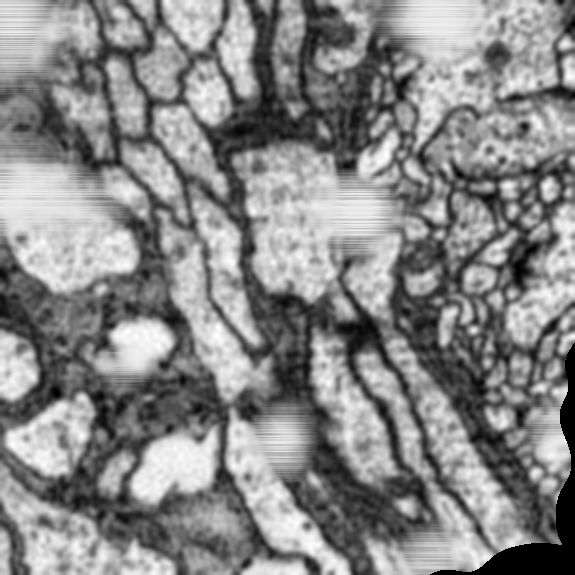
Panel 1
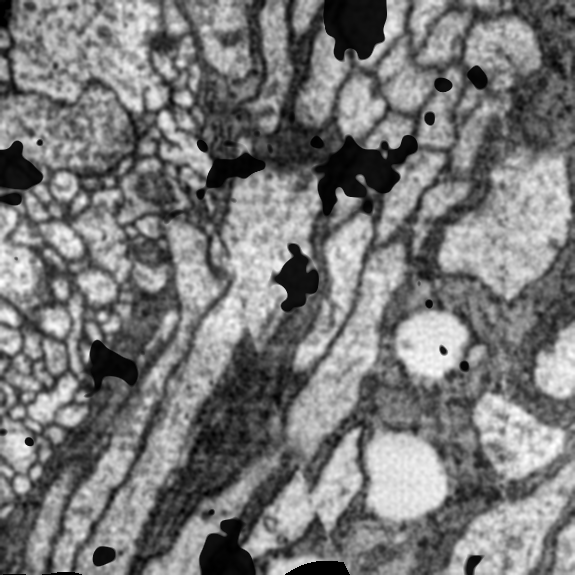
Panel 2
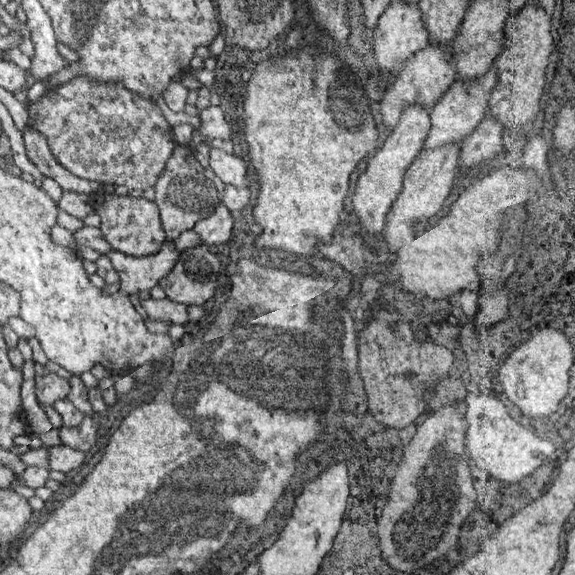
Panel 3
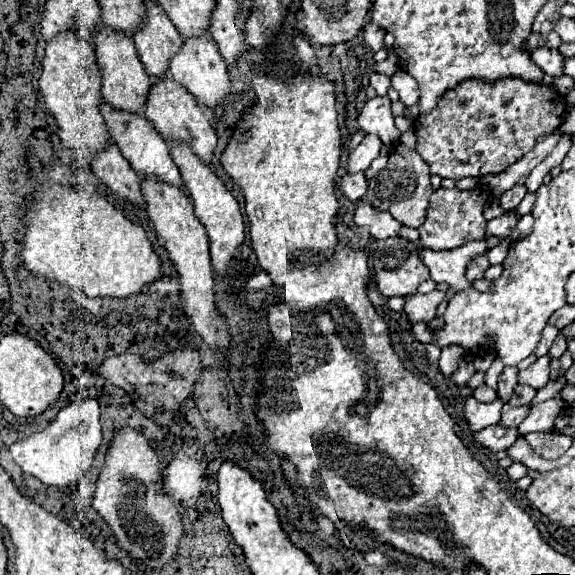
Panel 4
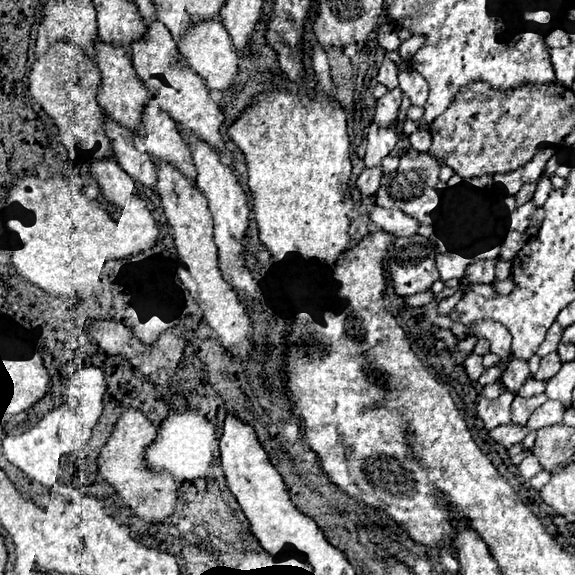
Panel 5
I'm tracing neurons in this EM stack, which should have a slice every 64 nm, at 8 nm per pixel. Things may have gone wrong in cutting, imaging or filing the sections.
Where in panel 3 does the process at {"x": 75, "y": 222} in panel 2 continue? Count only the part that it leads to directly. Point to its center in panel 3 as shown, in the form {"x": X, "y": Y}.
{"x": 130, "y": 225}

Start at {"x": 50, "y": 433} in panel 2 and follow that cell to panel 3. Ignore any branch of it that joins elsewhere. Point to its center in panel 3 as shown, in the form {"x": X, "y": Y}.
{"x": 63, "y": 459}

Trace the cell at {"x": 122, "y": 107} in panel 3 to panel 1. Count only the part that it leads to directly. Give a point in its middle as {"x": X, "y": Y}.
{"x": 485, "y": 139}

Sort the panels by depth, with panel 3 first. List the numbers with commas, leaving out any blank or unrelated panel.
3, 4, 5, 1, 2

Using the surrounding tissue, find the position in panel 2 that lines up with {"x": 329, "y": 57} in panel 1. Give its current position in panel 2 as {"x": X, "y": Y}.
{"x": 244, "y": 59}

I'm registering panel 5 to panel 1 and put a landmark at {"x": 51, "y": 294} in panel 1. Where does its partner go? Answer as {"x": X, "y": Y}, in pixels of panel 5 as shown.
{"x": 53, "y": 300}

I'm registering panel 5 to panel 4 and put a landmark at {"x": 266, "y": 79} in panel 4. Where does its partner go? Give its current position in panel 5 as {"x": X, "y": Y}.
{"x": 275, "y": 77}

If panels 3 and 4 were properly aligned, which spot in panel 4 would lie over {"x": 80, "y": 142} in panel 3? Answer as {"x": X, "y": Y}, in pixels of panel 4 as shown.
{"x": 504, "y": 135}

